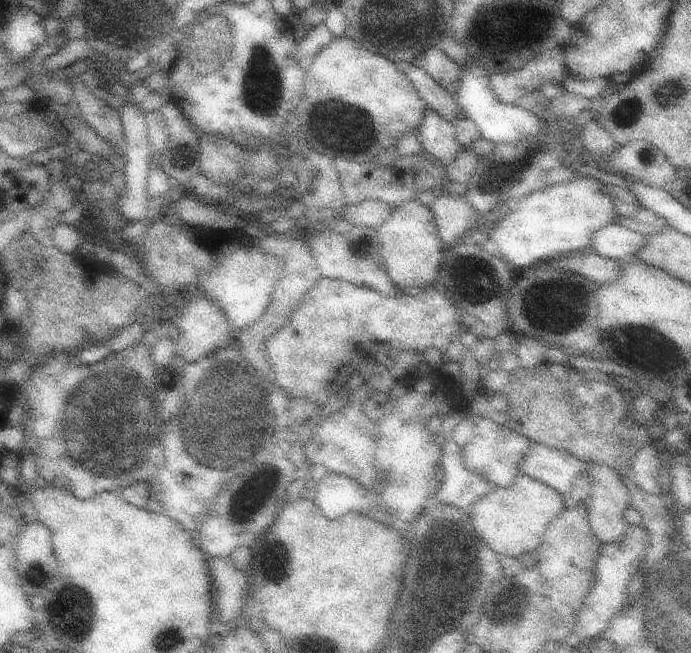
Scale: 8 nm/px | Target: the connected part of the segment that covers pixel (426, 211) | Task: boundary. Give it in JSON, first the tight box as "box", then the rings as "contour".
{"box":[377,198,443,296],"contour":[[[411,198],[399,208],[393,208],[389,218],[377,228],[377,236],[381,242],[385,270],[403,296],[417,296],[421,288],[429,288],[429,284],[433,284],[439,272],[439,262],[443,258],[443,242],[437,234],[435,216],[429,206]]]}

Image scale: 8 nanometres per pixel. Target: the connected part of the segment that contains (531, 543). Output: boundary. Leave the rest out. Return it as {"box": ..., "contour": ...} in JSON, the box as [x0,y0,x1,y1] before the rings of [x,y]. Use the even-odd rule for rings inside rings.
{"box":[469,474,569,556],"contour":[[[519,474],[509,488],[497,488],[491,494],[477,500],[469,512],[469,518],[475,526],[475,532],[481,540],[495,552],[495,554],[509,554],[519,556],[529,550],[537,550],[545,532],[545,526],[559,518],[569,504],[559,496],[557,490]],[[489,496],[491,496],[491,510],[489,510]]]}

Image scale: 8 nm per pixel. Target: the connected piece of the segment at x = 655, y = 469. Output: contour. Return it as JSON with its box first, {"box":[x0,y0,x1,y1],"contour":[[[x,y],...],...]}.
{"box":[631,444,661,496],"contour":[[[645,444],[643,448],[639,448],[635,452],[635,456],[631,458],[631,476],[633,482],[647,494],[657,494],[659,496],[659,484],[657,478],[661,476],[661,468],[659,468],[659,456],[657,450],[649,444]]]}

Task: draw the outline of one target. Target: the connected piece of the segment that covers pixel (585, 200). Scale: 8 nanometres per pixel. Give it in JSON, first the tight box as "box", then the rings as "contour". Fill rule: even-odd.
{"box":[489,176,617,272],"contour":[[[577,176],[571,182],[555,184],[543,192],[533,192],[511,206],[505,218],[495,222],[489,238],[495,242],[501,258],[515,272],[523,272],[525,268],[575,252],[591,250],[593,234],[605,226],[611,226],[617,216],[613,198],[603,188],[603,182],[595,178]]]}

